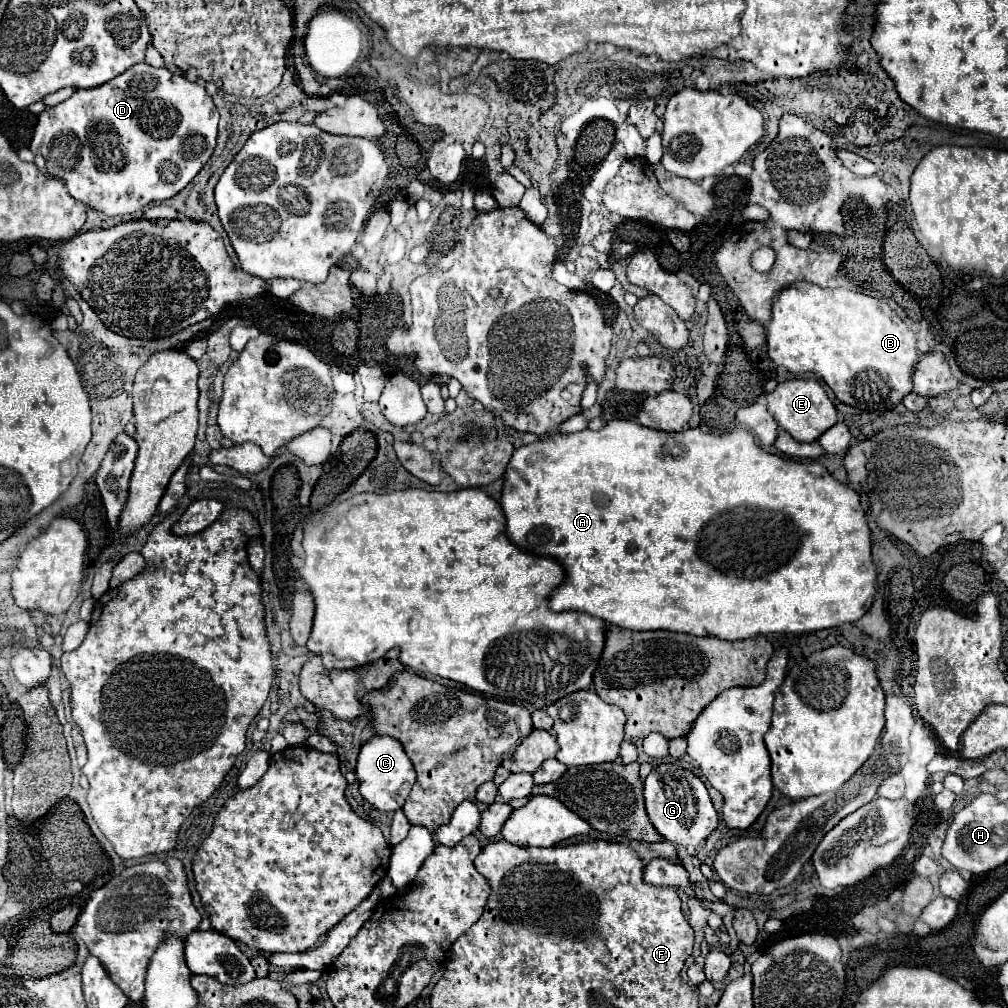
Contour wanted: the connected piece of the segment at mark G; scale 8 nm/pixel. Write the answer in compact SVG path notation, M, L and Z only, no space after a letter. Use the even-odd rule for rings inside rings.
M658 764L644 780L644 798L646 812L654 828L676 846L692 848L698 842L706 840L718 826L718 814L712 806L704 782L678 764Z

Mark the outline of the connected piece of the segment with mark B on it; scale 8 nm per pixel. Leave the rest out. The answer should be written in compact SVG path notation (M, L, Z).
M804 281L804 286L788 286L772 302L772 318L764 326L768 340L768 356L776 366L798 372L820 374L822 380L834 390L836 398L848 406L860 410L884 410L892 408L912 390L910 374L920 358L914 332L902 322L902 318L882 300L852 292L848 288L820 288Z

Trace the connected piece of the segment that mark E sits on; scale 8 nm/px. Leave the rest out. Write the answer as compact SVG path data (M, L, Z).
M792 378L780 382L772 394L768 394L768 412L774 420L798 442L814 442L820 434L824 434L830 426L838 422L836 408L824 388L812 378Z

